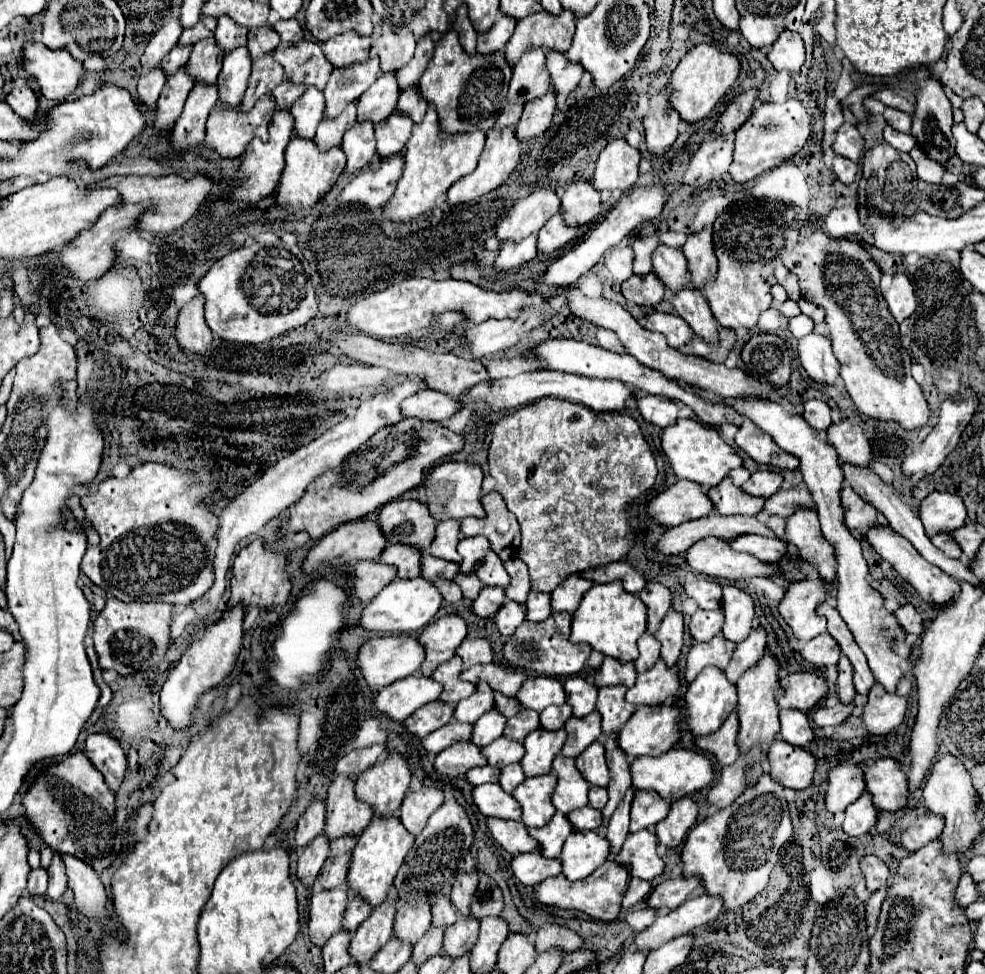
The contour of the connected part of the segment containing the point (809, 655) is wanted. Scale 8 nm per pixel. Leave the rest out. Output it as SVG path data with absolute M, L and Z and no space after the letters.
M828 632L820 634L818 638L812 638L810 642L804 642L800 648L800 654L806 662L814 664L816 668L824 668L830 664L836 664L840 658L840 646L830 638Z

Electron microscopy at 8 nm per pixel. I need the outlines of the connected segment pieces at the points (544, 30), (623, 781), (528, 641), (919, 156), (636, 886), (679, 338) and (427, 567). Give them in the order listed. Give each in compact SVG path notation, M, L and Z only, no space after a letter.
M540 10L528 18L518 20L516 32L506 46L506 62L514 66L524 50L548 48L564 54L570 48L574 36L574 16L562 12L560 16L550 16Z
M610 734L606 744L604 744L604 748L606 748L606 762L608 762L608 770L610 770L610 784L608 784L608 802L606 802L606 808L602 808L602 818L606 818L606 822L596 832L602 832L608 826L610 816L614 814L614 810L622 802L624 794L632 786L628 756L622 754L622 750L618 748L618 744L614 740L616 740L616 734Z
M554 612L544 622L538 622L538 624L522 622L510 638L502 640L504 666L518 668L518 670L532 670L540 676L554 676L554 678L578 674L584 668L592 648L586 644L572 644L568 640L570 622L572 622L572 616L568 612Z
M914 146L914 150L910 150L910 158L916 164L916 172L918 172L920 180L930 182L930 184L940 184L944 172L946 172L944 166L940 166L938 162L932 162L918 146Z
M630 878L628 890L626 890L624 900L622 900L622 908L630 908L630 906L642 902L648 894L650 894L650 882L638 880L638 878Z
M652 312L650 316L642 318L640 324L642 324L646 330L662 332L672 348L680 348L680 346L690 344L692 336L694 336L692 330L690 330L690 326L688 326L680 316L674 316L674 314Z
M432 554L422 556L422 574L420 574L422 578L426 578L426 580L436 580L436 578L452 580L456 574L458 574L458 564L434 558Z

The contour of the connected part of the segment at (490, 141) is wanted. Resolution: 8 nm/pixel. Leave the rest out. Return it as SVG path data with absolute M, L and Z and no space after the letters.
M514 126L512 128L504 128L504 130L488 130L488 134L486 134L486 146L484 146L484 150L480 154L476 170L472 174L464 176L454 186L450 186L448 196L446 196L448 206L468 204L468 202L484 196L486 192L502 186L508 180L508 176L512 174L512 170L516 168L518 158L520 158L520 142L518 142L518 138L514 134Z

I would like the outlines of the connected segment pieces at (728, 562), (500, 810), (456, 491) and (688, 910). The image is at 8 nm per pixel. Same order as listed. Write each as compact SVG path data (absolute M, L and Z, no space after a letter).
M702 538L690 550L686 550L686 562L700 574L710 578L738 580L748 576L770 576L778 572L772 564L762 564L754 560L750 554L740 554L720 538Z
M482 784L472 790L472 800L476 808L488 818L504 818L504 820L520 820L518 802L512 794L506 794L498 784Z
M442 462L438 466L434 466L422 486L418 486L418 500L428 506L430 514L436 520L458 520L458 518L466 518L466 516L474 516L474 518L484 518L484 508L480 504L480 496L482 496L482 468L478 464L466 464L466 462Z
M700 894L696 898L692 896L690 900L686 900L676 910L672 910L664 916L662 914L656 916L656 920L636 936L634 946L640 952L656 950L664 942L670 942L672 938L688 934L694 928L706 926L708 922L716 920L720 912L722 912L722 900L720 898L708 896L708 894Z

